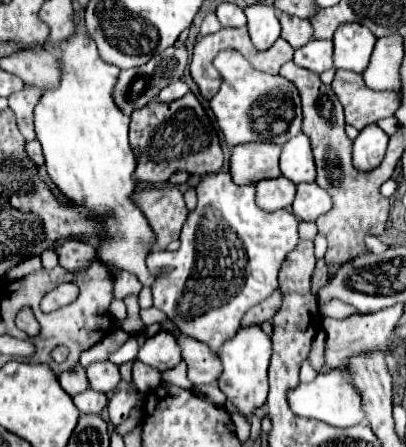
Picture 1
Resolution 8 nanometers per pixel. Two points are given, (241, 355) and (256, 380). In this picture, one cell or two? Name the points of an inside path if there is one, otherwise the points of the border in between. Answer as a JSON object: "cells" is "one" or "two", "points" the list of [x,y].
{"cells":"one","points":[[249,368]]}

